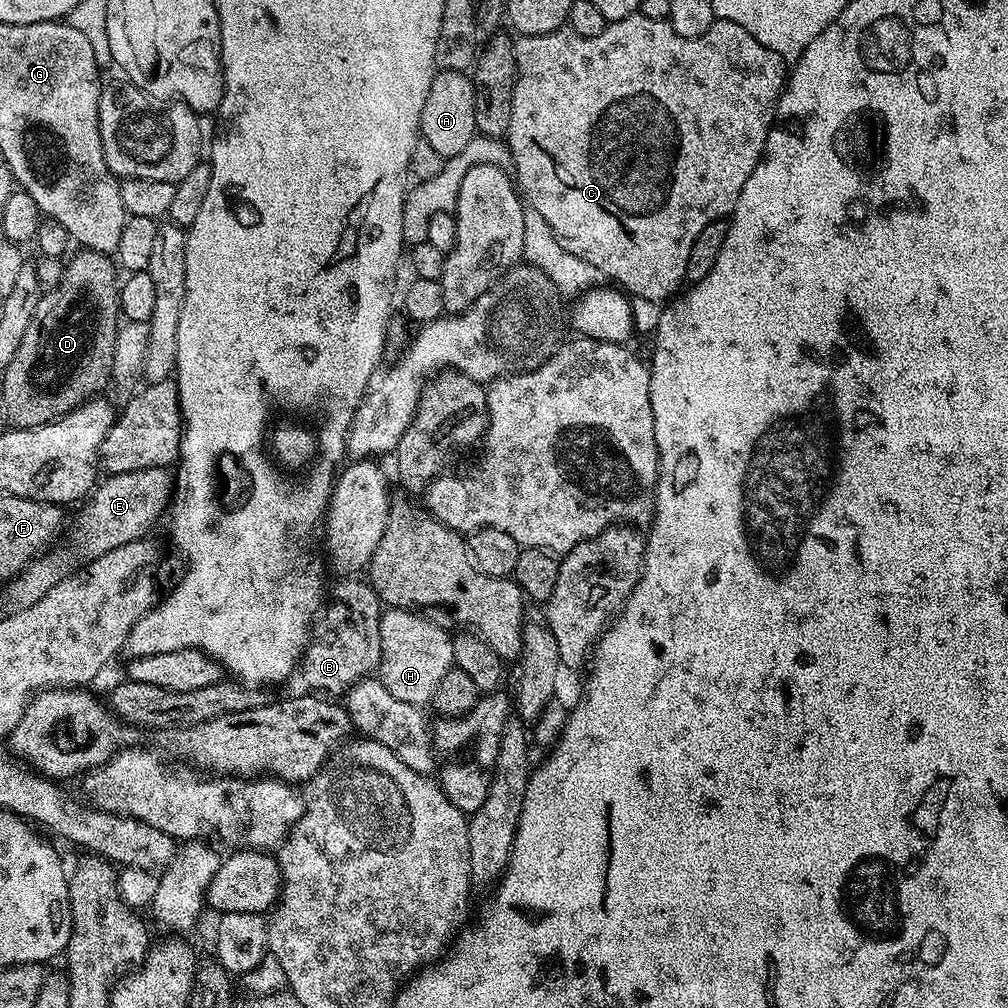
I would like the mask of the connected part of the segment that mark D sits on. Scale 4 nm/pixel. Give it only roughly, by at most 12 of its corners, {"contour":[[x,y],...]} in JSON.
{"contour":[[80,250],[2,373],[12,428],[112,375],[117,269]]}

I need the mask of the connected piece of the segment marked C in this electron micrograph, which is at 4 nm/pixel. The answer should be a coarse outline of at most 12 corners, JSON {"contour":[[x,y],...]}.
{"contour":[[633,14],[512,44],[523,203],[675,297],[784,59]]}

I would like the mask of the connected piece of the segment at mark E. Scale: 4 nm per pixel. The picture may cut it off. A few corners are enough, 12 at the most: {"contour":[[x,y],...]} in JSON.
{"contour":[[164,466],[101,479],[76,516],[85,557],[145,539]]}

